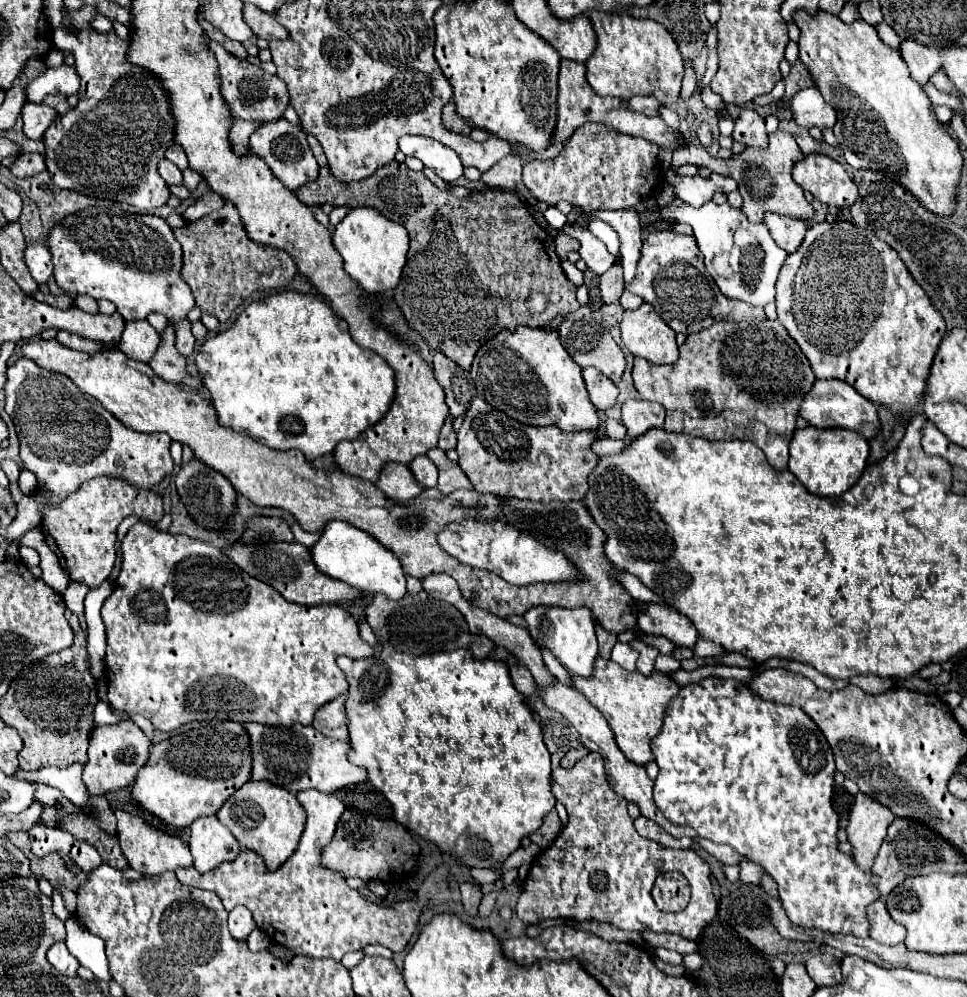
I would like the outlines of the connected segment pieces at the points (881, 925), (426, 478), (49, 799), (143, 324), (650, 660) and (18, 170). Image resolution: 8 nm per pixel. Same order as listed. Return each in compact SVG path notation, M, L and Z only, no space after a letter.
M881 900L867 908L867 922L871 938L881 944L899 944L905 938L905 928L901 928L901 924L897 924L889 912L885 912L885 904L881 904Z
M417 456L411 464L411 474L417 480L421 488L433 488L437 486L437 468L433 468L433 462L427 460L425 456Z
M31 782L31 784L35 787L35 798L37 801L41 802L41 804L53 807L60 804L65 811L70 813L82 810L82 808L68 801L56 788L45 786L37 782Z
M147 320L127 322L125 332L119 342L119 350L125 352L129 358L149 362L153 352L157 350L159 334Z
M631 640L629 642L629 646L633 648L633 650L637 650L639 652L639 660L637 660L637 670L641 672L641 674L651 674L651 668L655 666L655 658L659 656L659 650L657 648L651 648L651 646L647 646L647 644L643 644L643 642L639 642L639 640Z
M37 152L35 154L19 154L9 170L17 178L35 176L35 174L45 170L45 158L41 154L37 154Z

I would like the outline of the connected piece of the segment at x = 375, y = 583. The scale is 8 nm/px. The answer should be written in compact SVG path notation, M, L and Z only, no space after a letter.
M331 520L325 524L321 538L311 548L313 564L319 572L323 572L329 578L341 580L349 584L351 588L363 592L363 594L383 594L389 600L399 600L405 596L405 574L401 574L401 562L391 556L391 552L385 552L377 540L371 536L365 536L365 532L359 532L351 524Z

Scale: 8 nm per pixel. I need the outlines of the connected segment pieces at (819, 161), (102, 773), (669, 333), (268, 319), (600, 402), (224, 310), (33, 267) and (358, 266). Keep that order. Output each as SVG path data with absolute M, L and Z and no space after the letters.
M809 154L803 162L797 162L793 168L793 180L827 206L849 208L859 198L859 190L845 168L821 154Z
M131 720L95 728L89 742L89 762L83 770L83 782L87 786L87 794L105 796L107 792L119 792L129 784L133 784L139 768L145 764L149 756L149 744L151 742L143 734L143 730Z
M641 304L637 310L625 312L623 322L621 322L621 340L625 348L639 358L645 358L651 364L675 364L679 358L677 352L677 342L675 342L675 332L657 316L651 304Z
M291 290L251 302L229 330L209 338L201 346L197 368L211 394L211 406L217 412L219 424L275 450L299 448L311 462L333 452L341 440L353 440L365 428L377 424L395 396L389 364L377 352L355 344L345 322L331 312L325 300Z
M585 368L583 378L585 378L591 400L599 410L609 410L615 406L619 390L609 378L601 376L601 372L597 372L597 368Z
M225 202L221 210L215 210L197 222L185 222L185 226L173 228L173 236L183 250L181 276L191 288L195 304L203 310L203 314L213 314L219 322L225 322L255 290L283 288L297 274L297 266L287 252L265 248L249 240L245 228L241 228L237 208L229 202Z
M27 244L23 252L23 262L29 268L35 282L47 282L53 274L53 264L47 246L43 244Z
M363 206L347 212L347 216L335 226L333 246L345 262L345 272L355 278L365 292L389 294L401 278L405 254L409 250L409 236L401 224L395 224L383 218L377 210Z

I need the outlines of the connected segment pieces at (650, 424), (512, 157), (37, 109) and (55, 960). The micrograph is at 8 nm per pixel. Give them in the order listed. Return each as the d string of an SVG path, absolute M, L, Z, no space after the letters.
M627 400L623 404L623 424L631 440L639 438L649 428L661 428L663 422L665 422L665 408L657 402Z
M513 148L515 152L509 154L509 158L499 160L497 164L493 164L487 172L481 174L481 182L489 188L505 188L505 190L513 190L517 194L523 196L523 200L529 204L531 210L537 208L537 200L531 196L531 192L527 190L527 186L521 180L521 166L523 162L517 156L517 148Z
M25 102L21 118L23 118L23 134L31 140L39 140L43 132L59 118L59 112L47 104Z
M57 942L53 944L53 948L49 948L47 952L47 958L51 962L51 966L63 974L63 976L77 976L77 968L81 966L79 960L67 950L65 942Z

